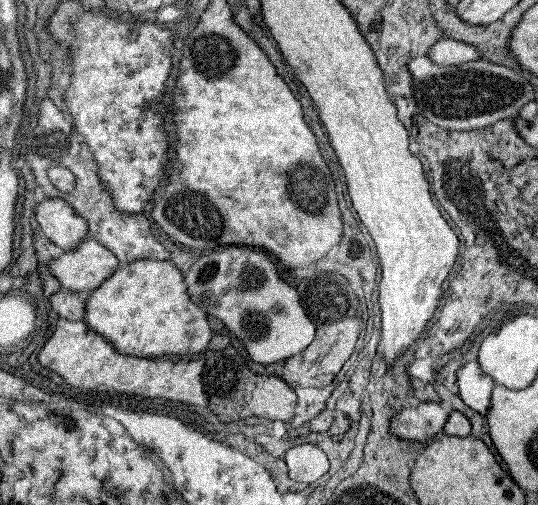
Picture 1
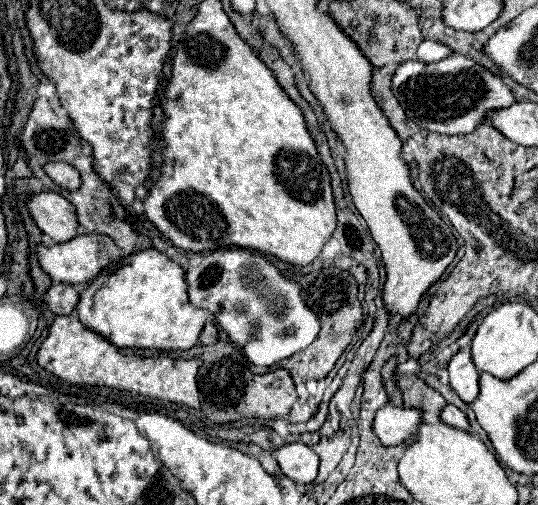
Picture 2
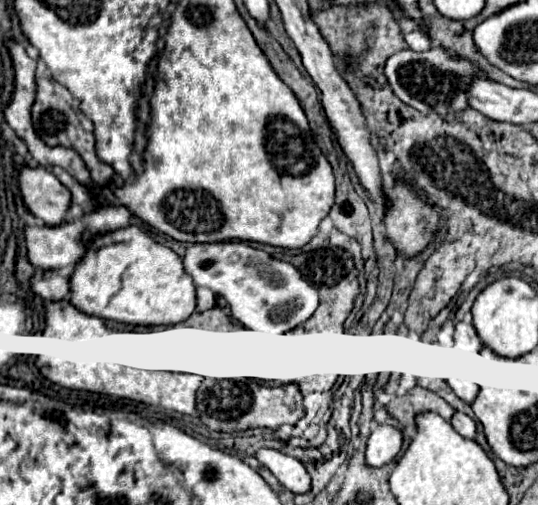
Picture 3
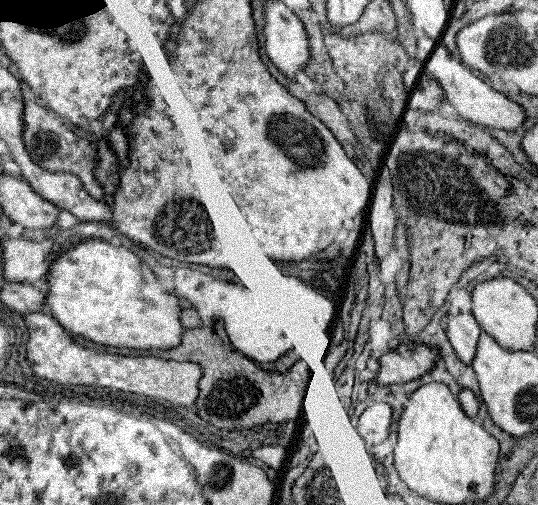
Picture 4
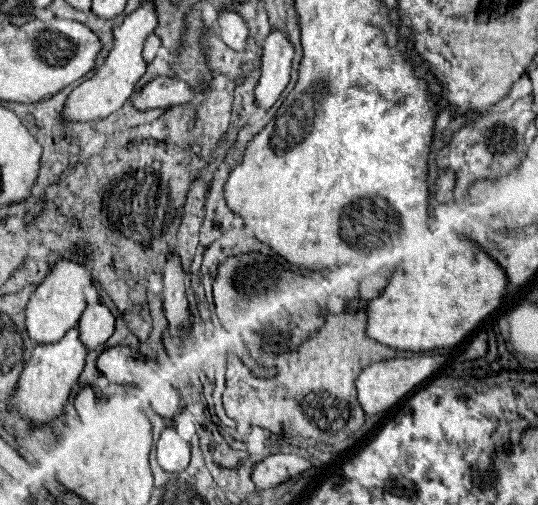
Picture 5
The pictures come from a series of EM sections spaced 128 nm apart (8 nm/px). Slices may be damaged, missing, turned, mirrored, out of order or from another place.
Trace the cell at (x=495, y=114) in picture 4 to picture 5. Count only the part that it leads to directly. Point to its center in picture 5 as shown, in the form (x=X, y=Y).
(x=105, y=92)

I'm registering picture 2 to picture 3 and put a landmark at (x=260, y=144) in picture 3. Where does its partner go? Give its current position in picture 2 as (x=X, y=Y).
(x=259, y=156)

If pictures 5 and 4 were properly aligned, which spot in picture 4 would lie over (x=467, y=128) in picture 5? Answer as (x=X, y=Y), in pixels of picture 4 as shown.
(x=81, y=132)

